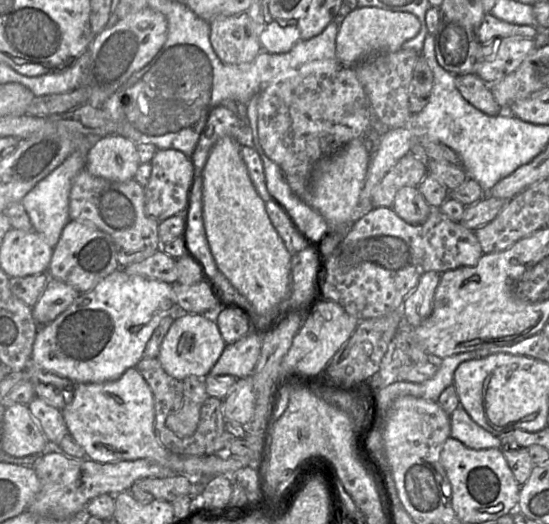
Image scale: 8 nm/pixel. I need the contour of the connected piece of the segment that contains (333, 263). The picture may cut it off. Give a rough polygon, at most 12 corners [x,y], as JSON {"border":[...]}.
{"border":[[374,207],[326,257],[321,297],[400,311],[424,273],[474,266],[474,231]]}

